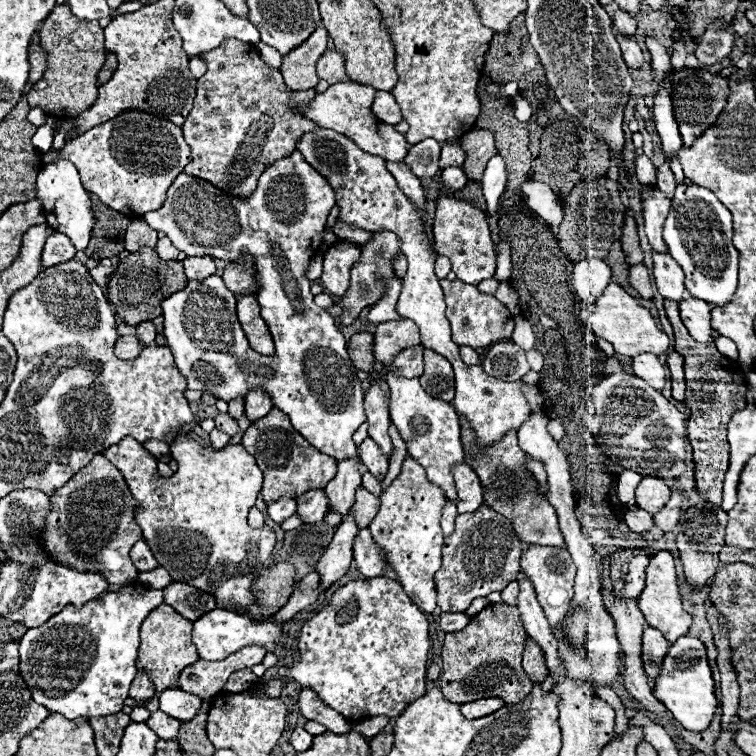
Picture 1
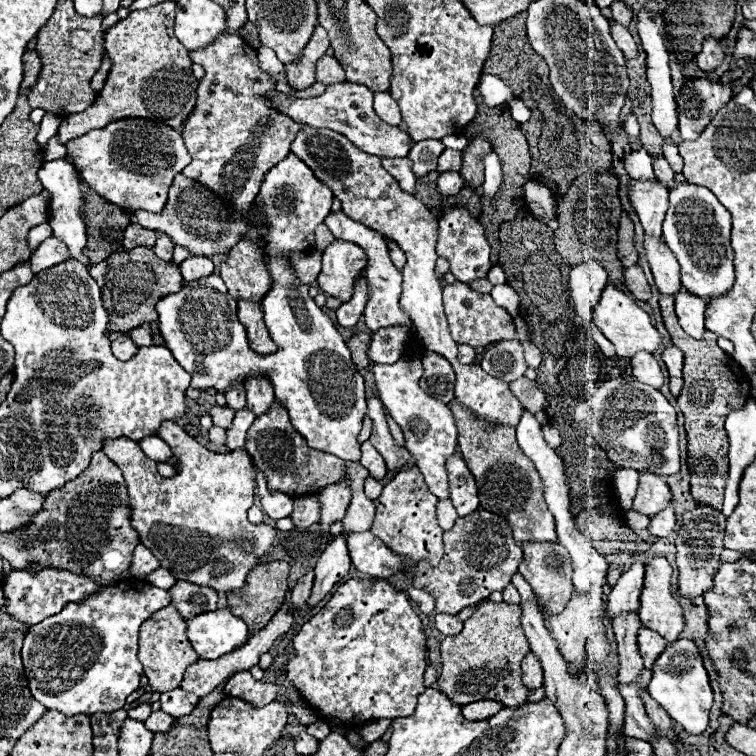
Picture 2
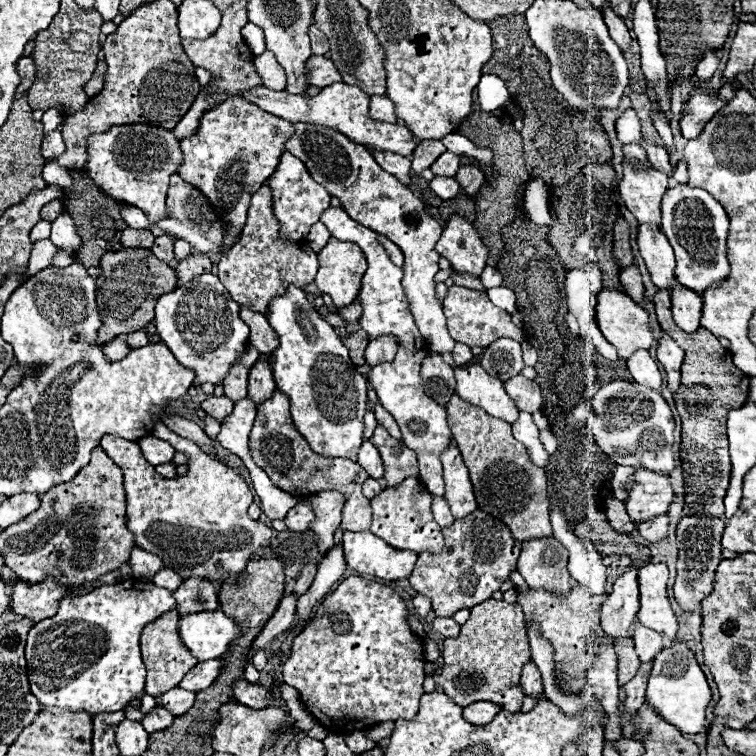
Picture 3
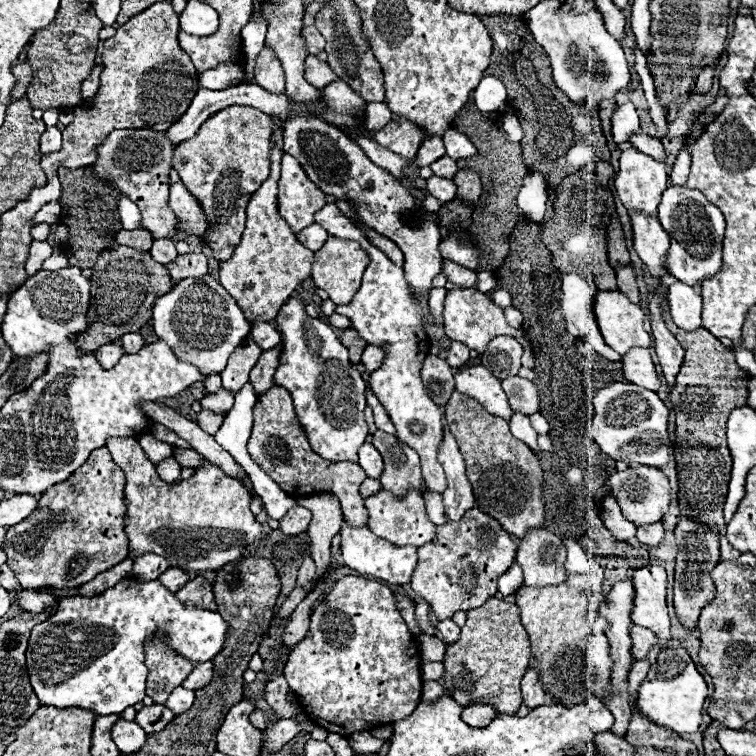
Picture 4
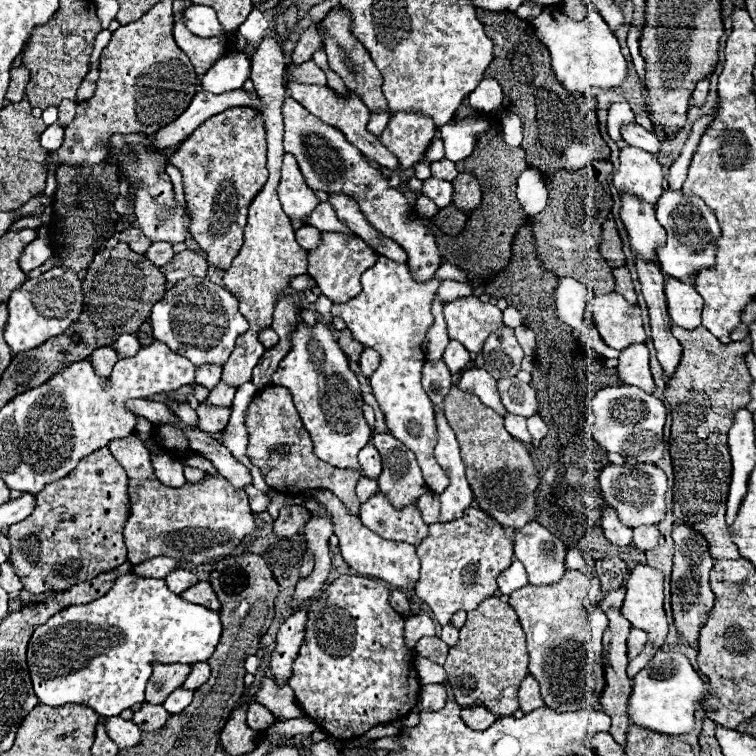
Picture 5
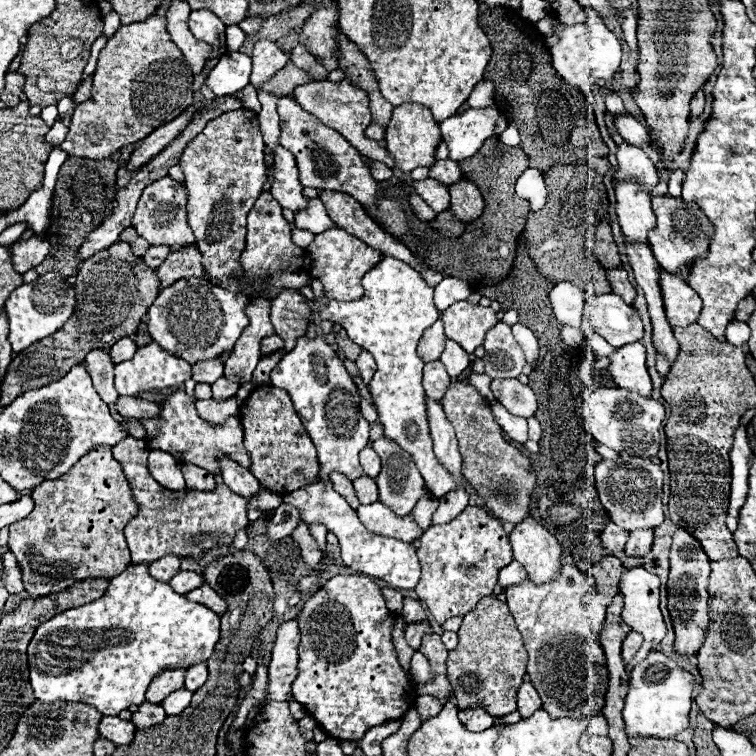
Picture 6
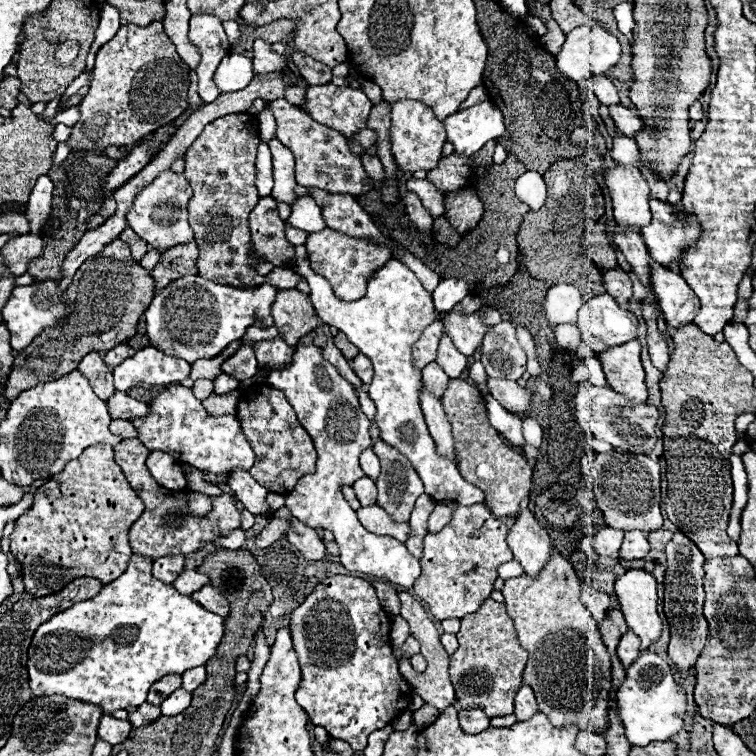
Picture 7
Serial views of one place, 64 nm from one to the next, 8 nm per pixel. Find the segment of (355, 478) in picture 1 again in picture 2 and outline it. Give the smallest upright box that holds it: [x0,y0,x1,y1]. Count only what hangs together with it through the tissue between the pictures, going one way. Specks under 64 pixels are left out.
[320,476,352,532]

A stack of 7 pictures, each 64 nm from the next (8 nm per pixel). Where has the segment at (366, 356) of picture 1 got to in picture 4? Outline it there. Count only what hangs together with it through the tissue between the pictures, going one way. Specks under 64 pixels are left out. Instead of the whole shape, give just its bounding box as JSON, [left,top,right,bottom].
[340,328,366,364]

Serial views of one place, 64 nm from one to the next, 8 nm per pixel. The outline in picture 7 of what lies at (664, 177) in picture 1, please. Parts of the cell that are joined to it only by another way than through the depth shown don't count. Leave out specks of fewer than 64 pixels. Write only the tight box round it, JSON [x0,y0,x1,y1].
[610,104,644,140]

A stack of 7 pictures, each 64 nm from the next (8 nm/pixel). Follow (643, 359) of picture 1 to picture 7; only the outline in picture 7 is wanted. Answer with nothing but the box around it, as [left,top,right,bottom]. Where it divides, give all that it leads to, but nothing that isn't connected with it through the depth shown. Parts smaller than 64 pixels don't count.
[598,340,648,402]

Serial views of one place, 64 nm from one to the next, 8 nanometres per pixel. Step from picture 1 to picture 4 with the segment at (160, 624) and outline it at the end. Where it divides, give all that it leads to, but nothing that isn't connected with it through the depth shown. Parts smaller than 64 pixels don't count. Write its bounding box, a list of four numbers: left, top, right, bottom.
[144,632,194,704]

